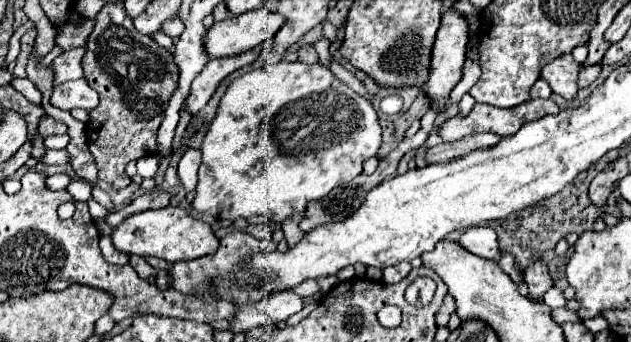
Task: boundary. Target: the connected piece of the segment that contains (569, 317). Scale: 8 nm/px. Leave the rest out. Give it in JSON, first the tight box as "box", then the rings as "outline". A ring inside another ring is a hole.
{"box":[551,308,580,322],"outline":[[[560,308],[551,311],[551,317],[555,322],[578,322],[580,318],[574,311],[570,311],[566,308]]]}

